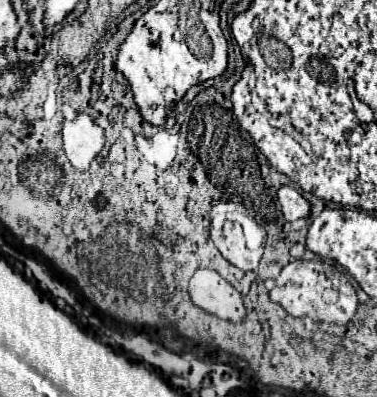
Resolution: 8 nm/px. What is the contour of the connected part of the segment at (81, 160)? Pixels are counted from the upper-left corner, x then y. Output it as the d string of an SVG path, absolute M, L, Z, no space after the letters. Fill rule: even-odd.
M87 114L75 120L63 120L63 150L77 170L89 170L91 162L103 148L103 130Z

